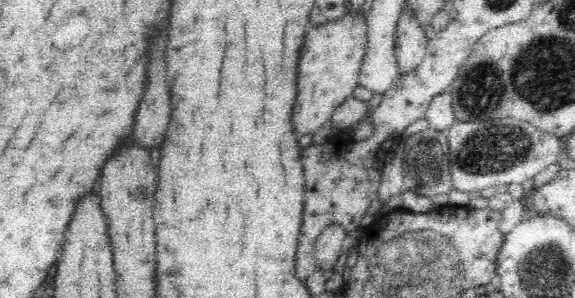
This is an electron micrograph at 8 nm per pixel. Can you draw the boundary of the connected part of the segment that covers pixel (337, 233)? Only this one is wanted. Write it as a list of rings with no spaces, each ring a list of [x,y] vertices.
[[[337,224],[328,225],[323,233],[317,237],[314,244],[314,259],[316,266],[322,272],[335,266],[341,252],[341,245],[345,236],[345,229]]]

